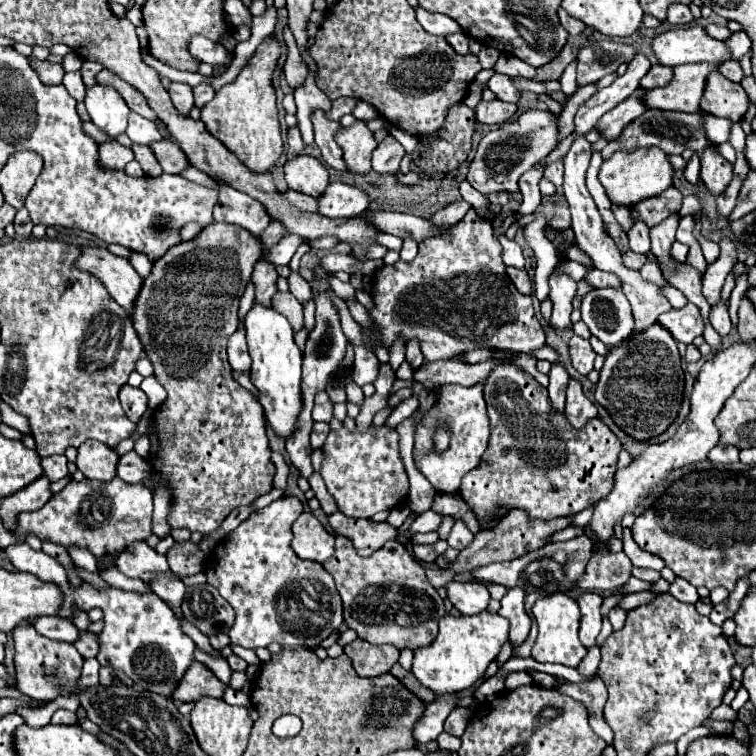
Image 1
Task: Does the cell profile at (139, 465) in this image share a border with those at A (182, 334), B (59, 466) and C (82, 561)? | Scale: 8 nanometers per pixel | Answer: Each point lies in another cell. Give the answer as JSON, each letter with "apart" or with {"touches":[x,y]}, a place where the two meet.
{"A":{"touches":[150,470]},"B":"apart","C":"apart"}

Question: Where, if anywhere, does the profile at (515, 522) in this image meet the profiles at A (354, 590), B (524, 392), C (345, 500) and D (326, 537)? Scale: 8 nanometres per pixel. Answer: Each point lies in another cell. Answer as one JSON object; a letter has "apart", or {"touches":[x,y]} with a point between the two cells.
{"A":{"touches":[428,578]},"B":{"touches":[538,518]},"C":"apart","D":"apart"}

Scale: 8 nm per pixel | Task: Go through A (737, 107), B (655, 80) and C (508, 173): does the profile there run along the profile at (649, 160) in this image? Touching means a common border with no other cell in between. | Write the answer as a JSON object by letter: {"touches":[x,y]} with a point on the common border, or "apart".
{"A":"apart","B":"apart","C":"apart"}

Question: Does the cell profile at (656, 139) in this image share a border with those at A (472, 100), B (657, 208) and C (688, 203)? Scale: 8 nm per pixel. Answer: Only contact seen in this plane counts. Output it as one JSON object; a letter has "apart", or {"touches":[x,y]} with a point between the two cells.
{"A":"apart","B":"apart","C":"apart"}

